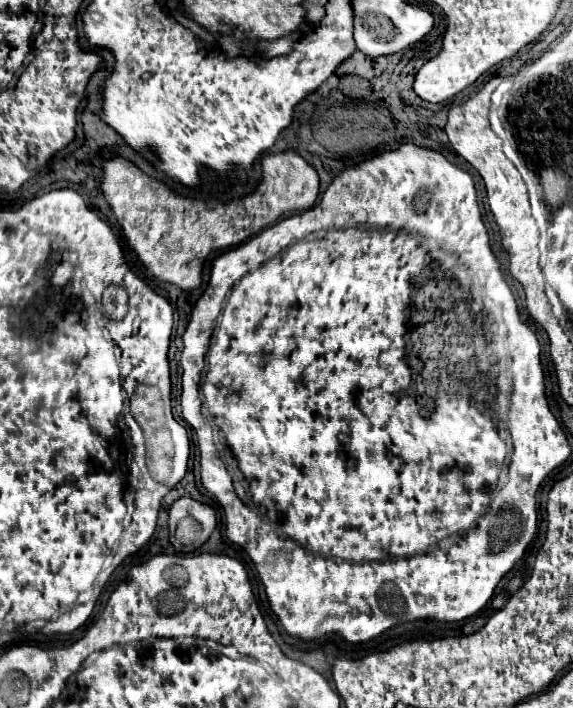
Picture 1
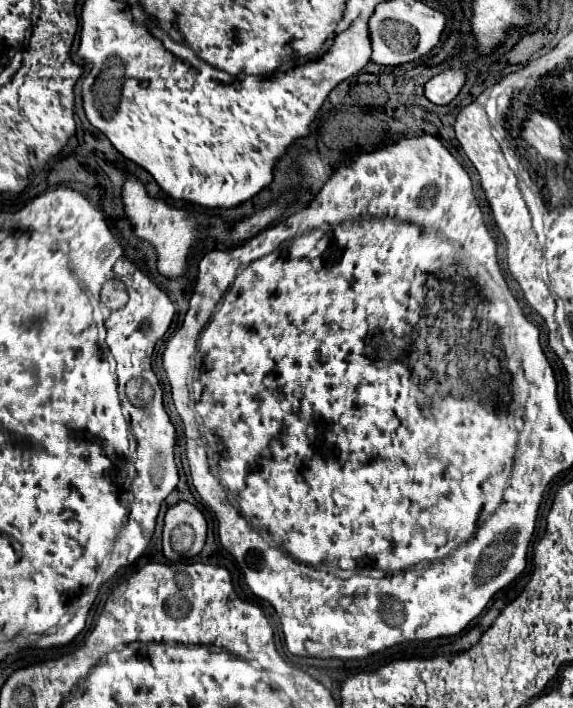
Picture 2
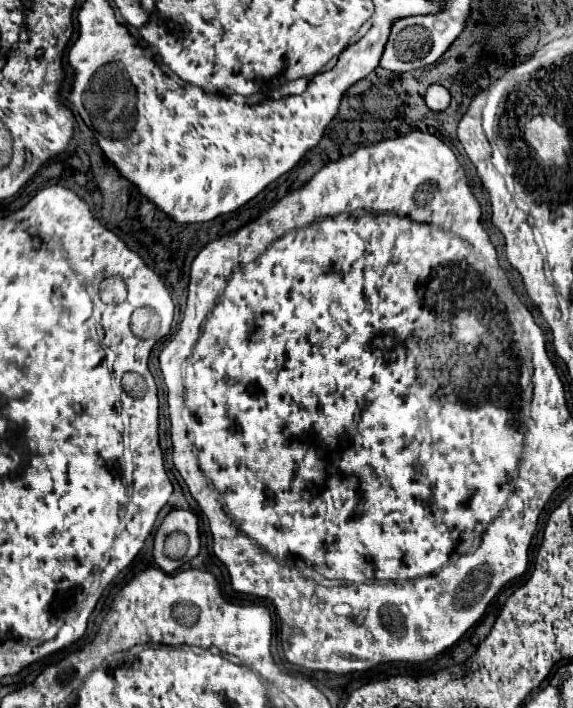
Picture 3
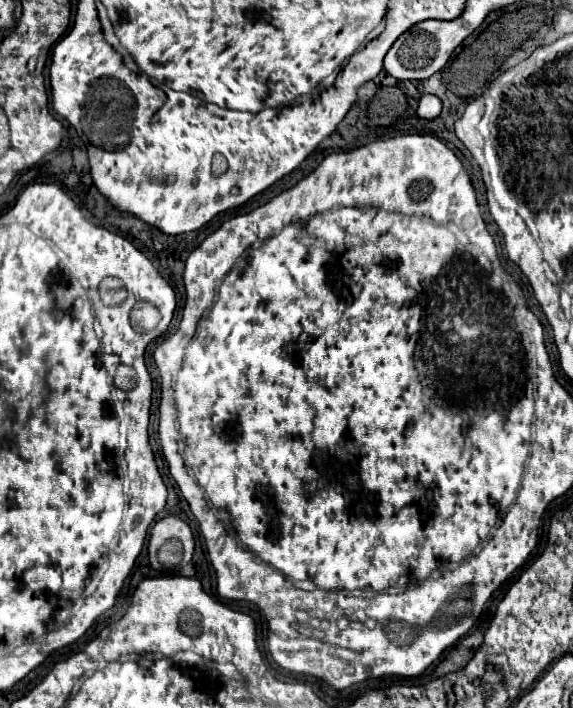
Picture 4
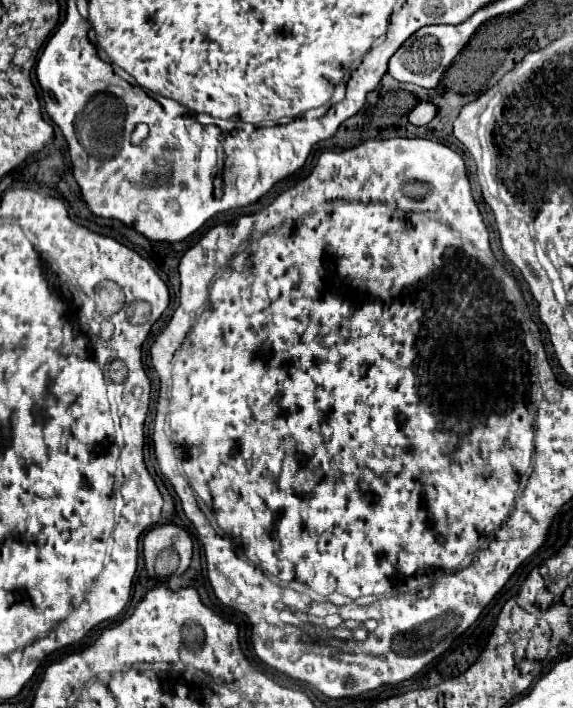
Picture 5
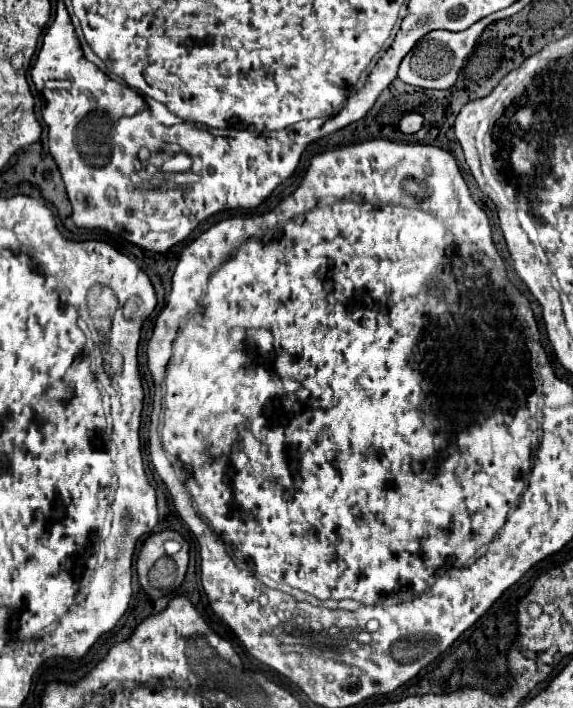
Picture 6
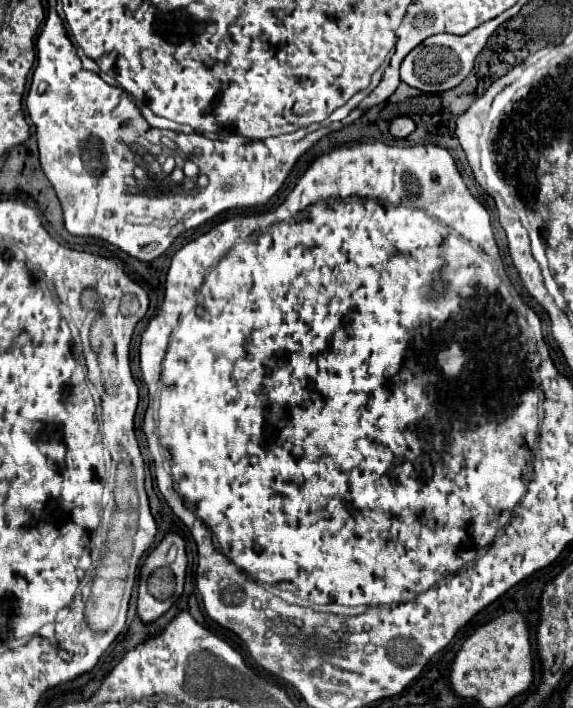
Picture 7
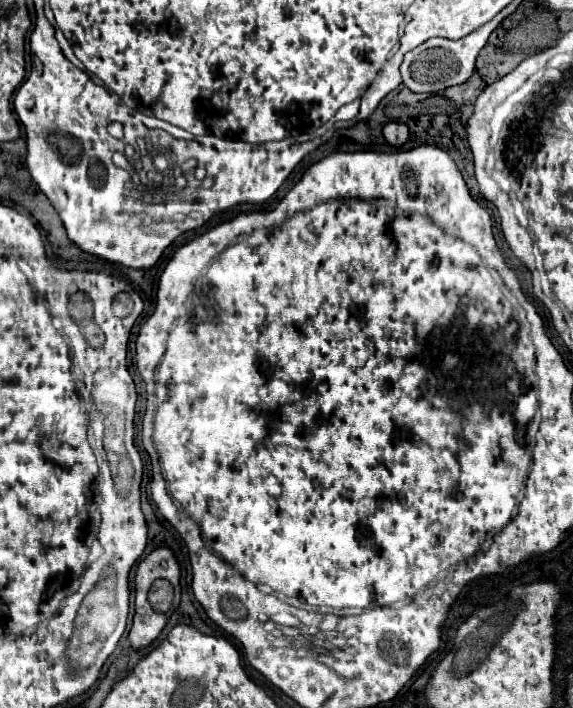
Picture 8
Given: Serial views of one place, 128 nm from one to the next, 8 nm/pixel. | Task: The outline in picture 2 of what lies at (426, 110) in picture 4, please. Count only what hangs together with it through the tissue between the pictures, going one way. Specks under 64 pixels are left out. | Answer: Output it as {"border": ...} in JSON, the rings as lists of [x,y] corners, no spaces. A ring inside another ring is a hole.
{"border":[[[442,70],[424,86],[424,94],[432,104],[450,104],[466,82],[466,70]]]}

